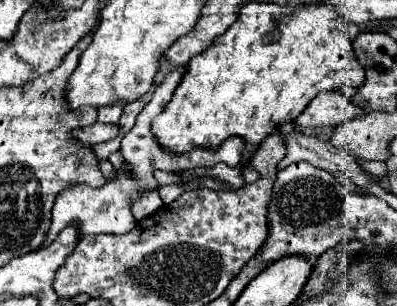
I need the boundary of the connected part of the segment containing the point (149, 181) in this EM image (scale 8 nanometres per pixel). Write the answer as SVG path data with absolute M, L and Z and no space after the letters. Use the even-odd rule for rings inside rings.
M178 68L176 72L168 74L166 80L156 88L152 100L144 106L144 110L140 112L140 116L136 118L136 124L132 126L132 130L122 138L122 146L120 152L124 156L124 166L128 172L116 172L116 178L106 180L106 184L102 188L92 188L88 184L72 184L72 188L62 190L56 196L54 208L52 208L52 224L50 230L46 234L46 240L42 242L40 248L46 248L52 244L52 240L56 240L56 236L66 228L66 226L74 226L78 230L78 238L84 238L88 234L122 234L122 232L130 232L136 226L136 218L132 216L132 204L142 196L140 188L160 188L158 180L154 178L154 170L164 170L170 174L182 174L186 170L196 170L196 168L210 168L218 162L228 164L230 168L236 166L244 166L244 150L246 150L246 142L240 136L230 136L226 138L218 148L192 148L190 152L184 154L174 154L166 148L160 148L158 140L154 138L150 126L152 120L164 110L166 104L171 100L174 88L178 86L182 72L186 68Z

